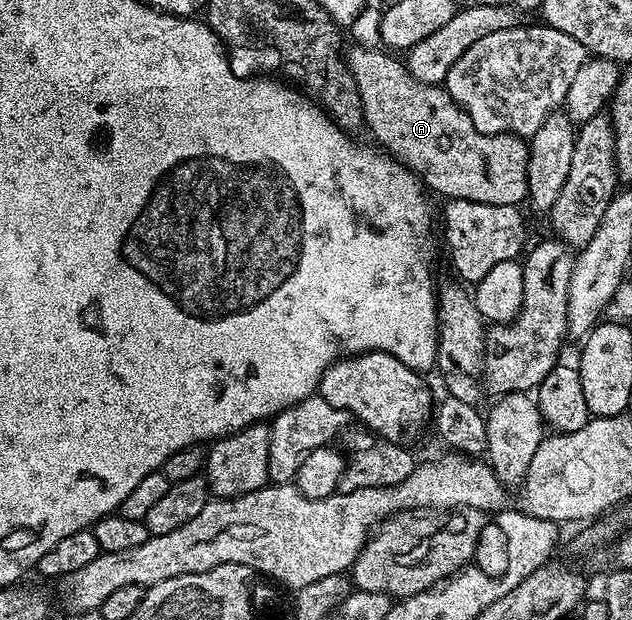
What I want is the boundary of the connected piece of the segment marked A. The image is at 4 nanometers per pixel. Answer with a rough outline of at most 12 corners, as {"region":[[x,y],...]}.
{"region":[[397,55],[344,59],[365,127],[447,201],[518,206],[530,145]]}

